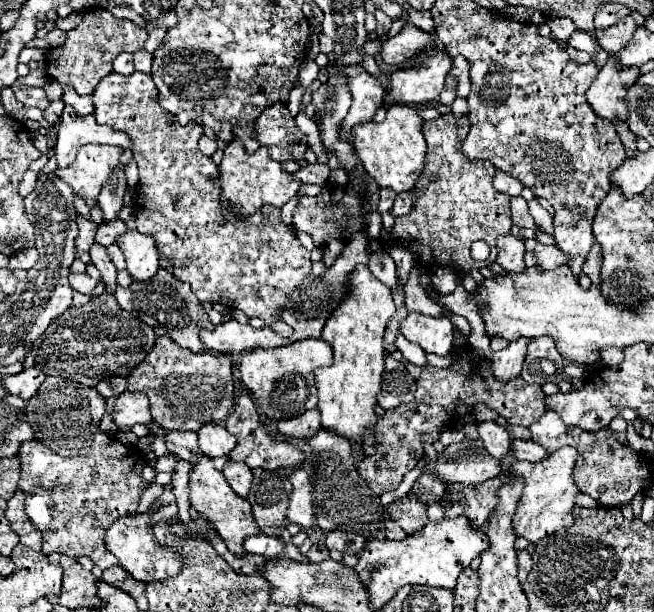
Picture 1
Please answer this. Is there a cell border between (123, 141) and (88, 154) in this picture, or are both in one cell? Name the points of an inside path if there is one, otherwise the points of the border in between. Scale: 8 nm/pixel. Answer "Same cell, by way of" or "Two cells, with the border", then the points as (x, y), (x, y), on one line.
Two cells, with the border (59, 167), (64, 167), (65, 165), (72, 165), (73, 161), (75, 161), (76, 159), (79, 149), (83, 147), (83, 145), (113, 144), (124, 149)

